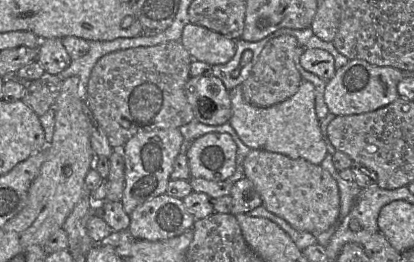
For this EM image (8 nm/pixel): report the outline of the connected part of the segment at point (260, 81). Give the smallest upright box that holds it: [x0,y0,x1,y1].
[241,35,302,107]

